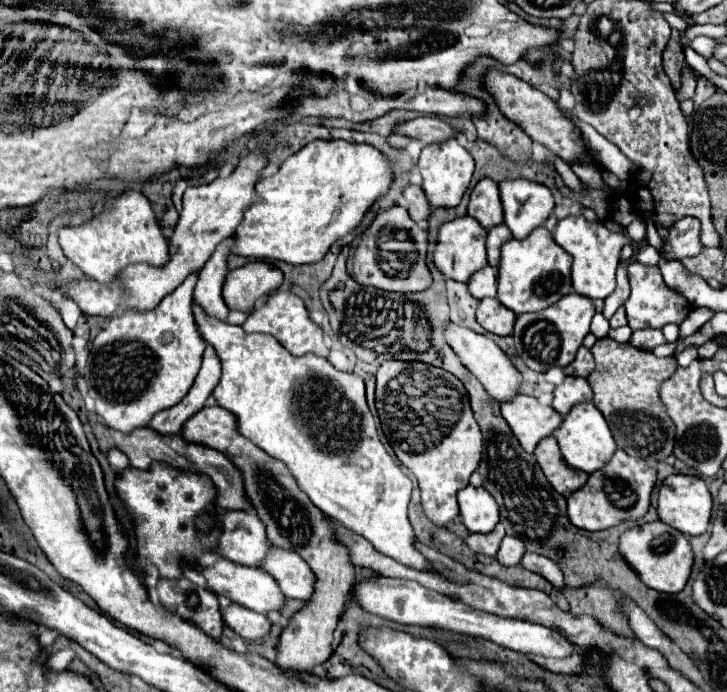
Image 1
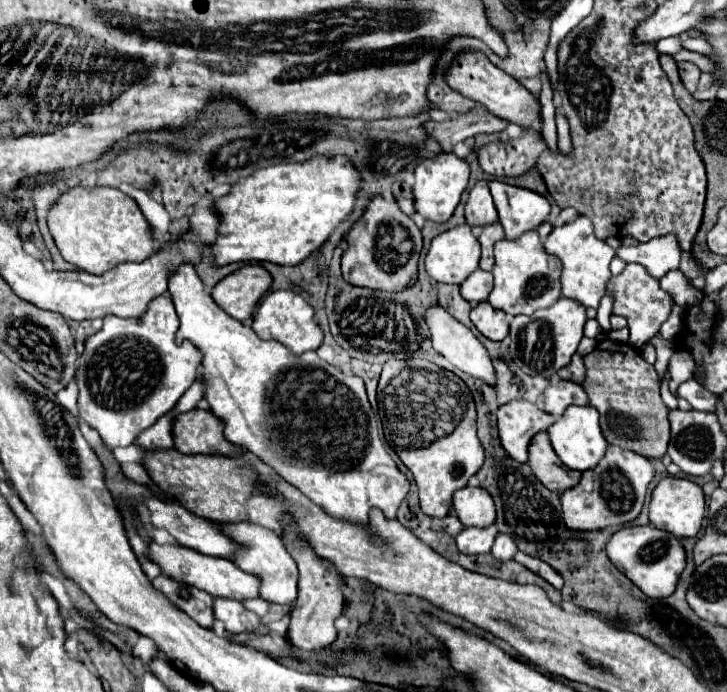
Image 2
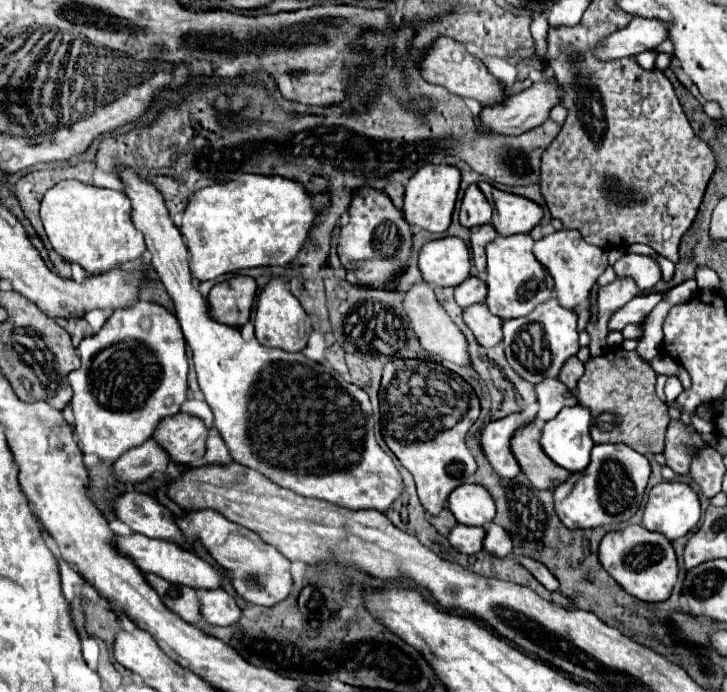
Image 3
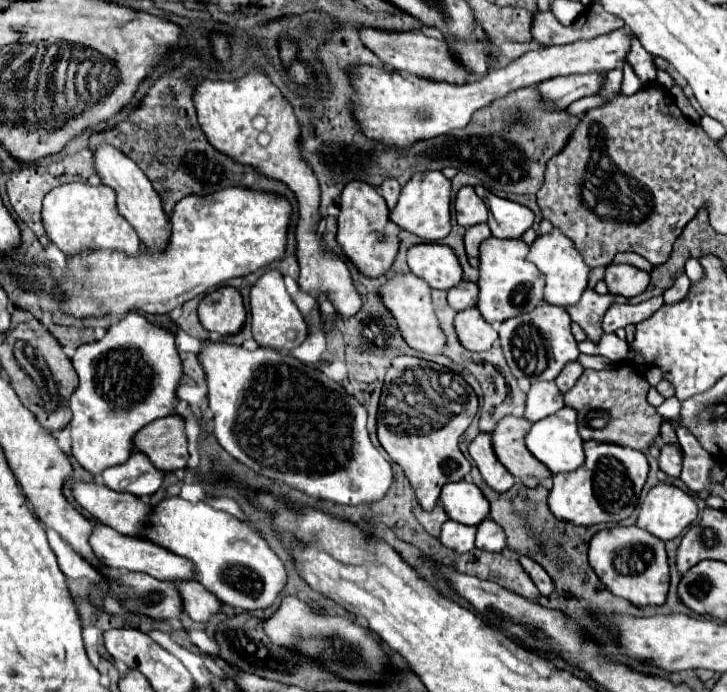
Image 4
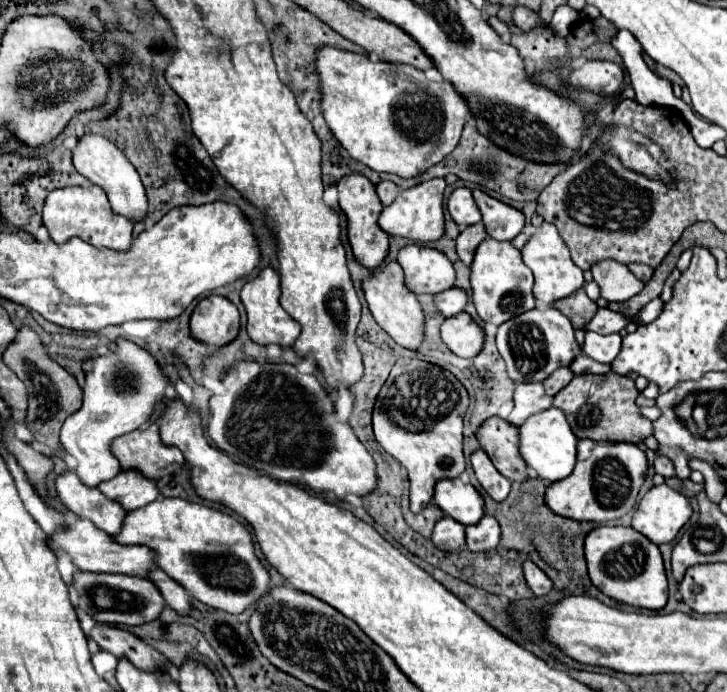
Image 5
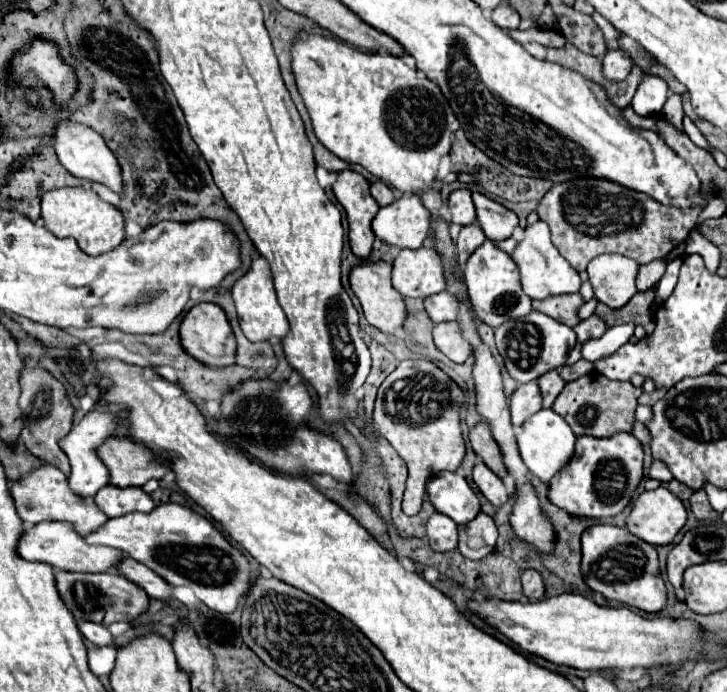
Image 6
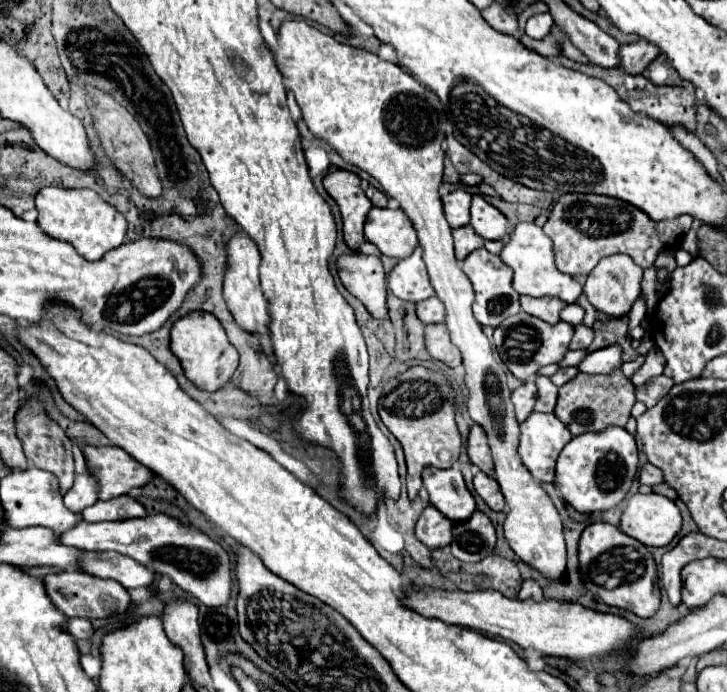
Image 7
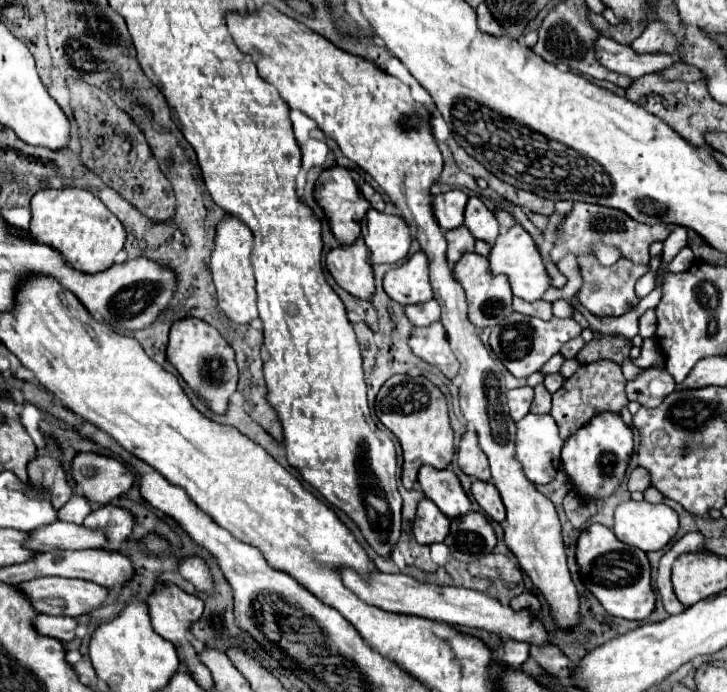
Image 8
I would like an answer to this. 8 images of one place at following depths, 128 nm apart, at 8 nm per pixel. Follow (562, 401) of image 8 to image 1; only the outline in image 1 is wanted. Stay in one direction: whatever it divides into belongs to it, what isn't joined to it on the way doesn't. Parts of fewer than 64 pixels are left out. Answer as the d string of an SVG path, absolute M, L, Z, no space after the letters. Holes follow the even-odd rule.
M610 336L598 338L592 346L596 370L588 376L594 390L594 404L604 414L614 434L618 448L632 458L666 460L676 442L676 426L668 416L662 400L660 386L678 370L676 356L656 356L650 350L638 350L630 344L620 344Z

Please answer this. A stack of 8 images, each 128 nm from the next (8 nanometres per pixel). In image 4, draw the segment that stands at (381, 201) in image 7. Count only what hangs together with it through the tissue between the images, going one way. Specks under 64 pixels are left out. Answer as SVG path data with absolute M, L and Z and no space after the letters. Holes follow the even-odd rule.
M384 180L384 184L380 186L380 190L382 190L384 200L388 202L388 208L394 210L394 206L398 202L398 196L400 196L400 184L396 180Z

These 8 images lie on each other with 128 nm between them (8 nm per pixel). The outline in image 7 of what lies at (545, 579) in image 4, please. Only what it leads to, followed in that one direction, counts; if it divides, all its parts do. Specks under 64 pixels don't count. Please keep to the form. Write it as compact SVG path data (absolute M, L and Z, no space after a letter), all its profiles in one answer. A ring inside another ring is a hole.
M524 580L522 588L520 588L520 594L518 594L520 600L526 600L526 598L532 598L536 602L542 600L542 588L538 586L536 580Z

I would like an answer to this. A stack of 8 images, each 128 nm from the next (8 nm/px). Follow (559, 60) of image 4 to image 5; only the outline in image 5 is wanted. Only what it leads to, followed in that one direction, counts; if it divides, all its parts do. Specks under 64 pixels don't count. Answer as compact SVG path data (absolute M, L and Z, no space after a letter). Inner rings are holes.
M324 46L318 52L318 74L322 82L322 112L330 130L354 160L376 172L392 172L402 178L418 176L456 148L462 128L472 116L466 98L454 88L454 84L448 80L432 82L422 70L406 64L372 62L368 56Z

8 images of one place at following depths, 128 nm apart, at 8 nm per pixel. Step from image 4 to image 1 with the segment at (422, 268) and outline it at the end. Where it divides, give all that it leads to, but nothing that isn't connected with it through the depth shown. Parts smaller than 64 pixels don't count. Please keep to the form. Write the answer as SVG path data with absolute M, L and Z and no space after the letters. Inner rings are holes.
M462 216L462 218L454 218L450 222L444 222L438 232L434 264L446 278L452 278L458 282L468 282L476 270L482 270L488 264L488 260L486 260L486 228L472 216Z

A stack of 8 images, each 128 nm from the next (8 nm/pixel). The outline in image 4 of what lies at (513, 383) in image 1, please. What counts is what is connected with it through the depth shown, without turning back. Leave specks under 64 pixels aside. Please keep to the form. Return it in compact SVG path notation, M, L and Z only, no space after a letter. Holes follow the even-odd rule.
M404 274L404 276L394 276L380 288L380 296L388 310L396 316L398 328L404 336L404 340L418 352L426 354L442 354L446 348L446 334L434 314L432 308L432 288L420 280L414 274Z

